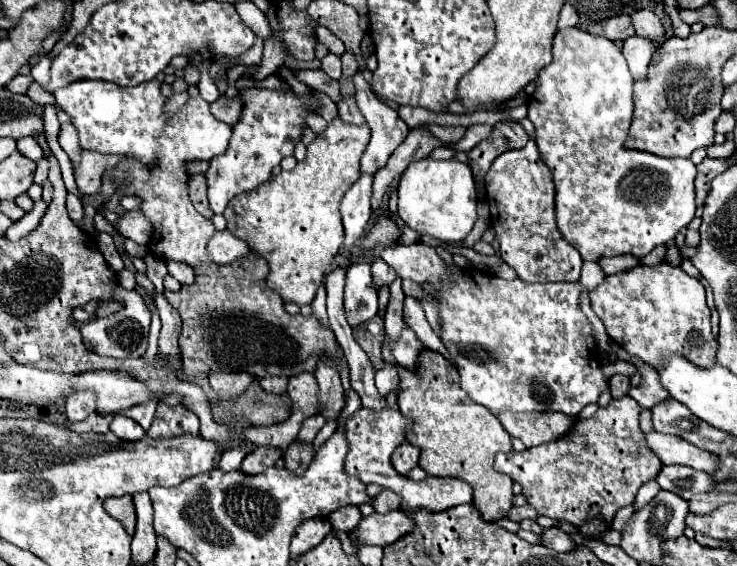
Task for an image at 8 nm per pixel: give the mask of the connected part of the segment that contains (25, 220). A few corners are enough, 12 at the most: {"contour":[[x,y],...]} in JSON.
{"contour":[[34,203],[20,221],[6,231],[8,239],[20,239],[38,227],[48,203]]}

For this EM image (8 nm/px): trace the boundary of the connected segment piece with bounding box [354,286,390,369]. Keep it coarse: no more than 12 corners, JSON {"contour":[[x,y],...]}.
{"contour":[[389,287],[378,294],[379,311],[354,329],[354,339],[368,353],[374,369],[384,367],[384,314]]}

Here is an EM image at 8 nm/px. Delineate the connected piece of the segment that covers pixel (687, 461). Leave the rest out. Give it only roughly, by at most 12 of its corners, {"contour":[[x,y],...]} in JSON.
{"contour":[[658,431],[646,445],[664,465],[688,465],[712,473],[718,459],[708,451]]}

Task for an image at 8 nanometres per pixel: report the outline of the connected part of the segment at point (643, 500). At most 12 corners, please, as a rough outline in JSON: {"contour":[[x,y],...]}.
{"contour":[[656,481],[640,487],[634,509],[646,507],[660,491]]}

